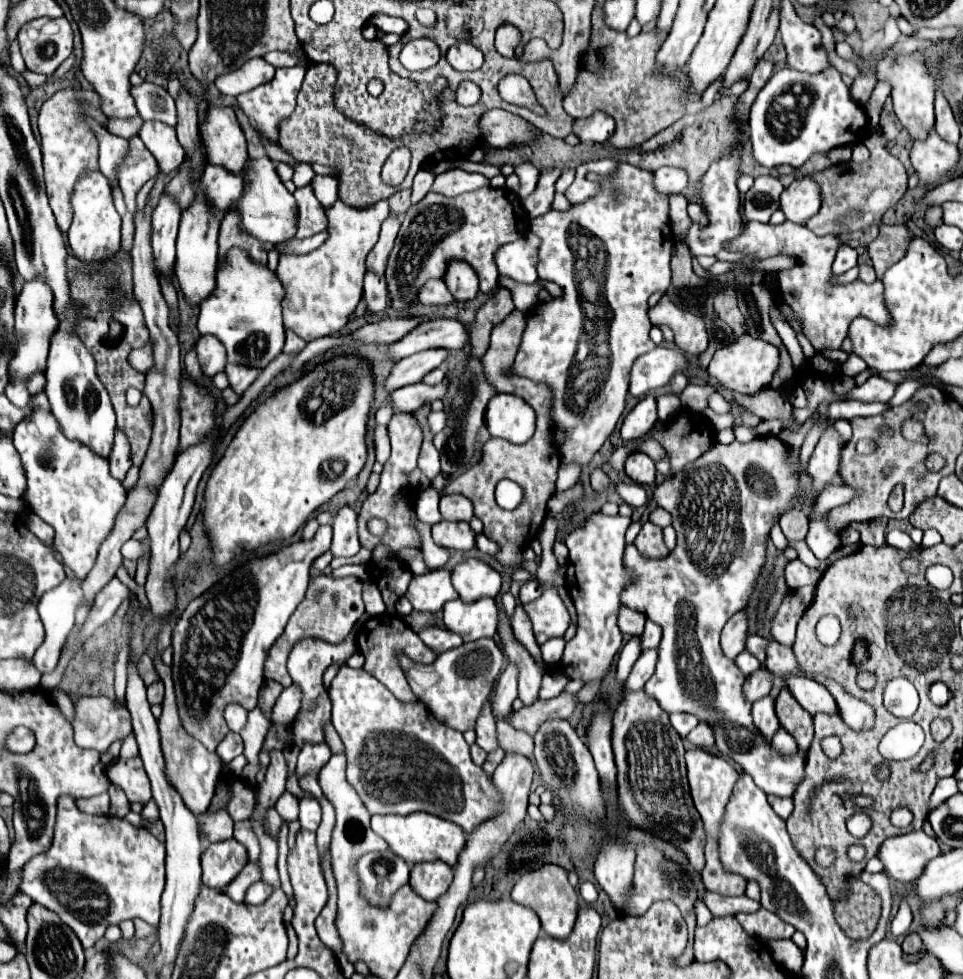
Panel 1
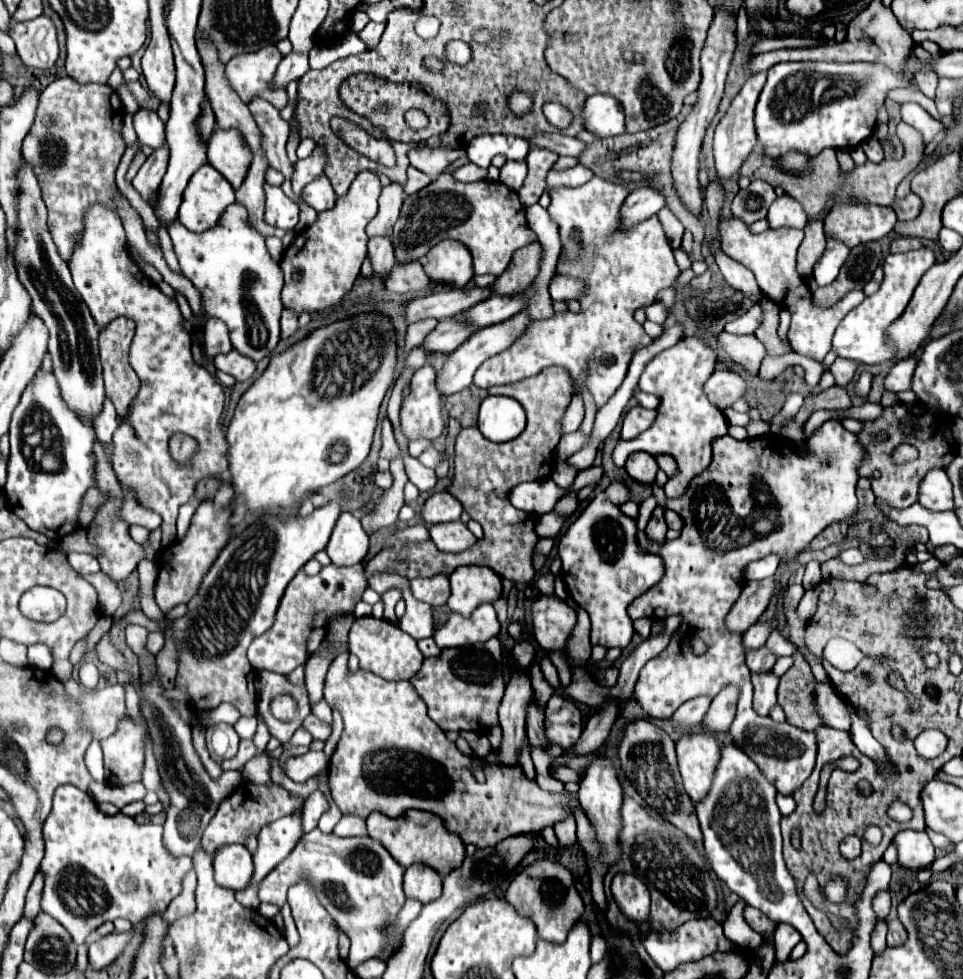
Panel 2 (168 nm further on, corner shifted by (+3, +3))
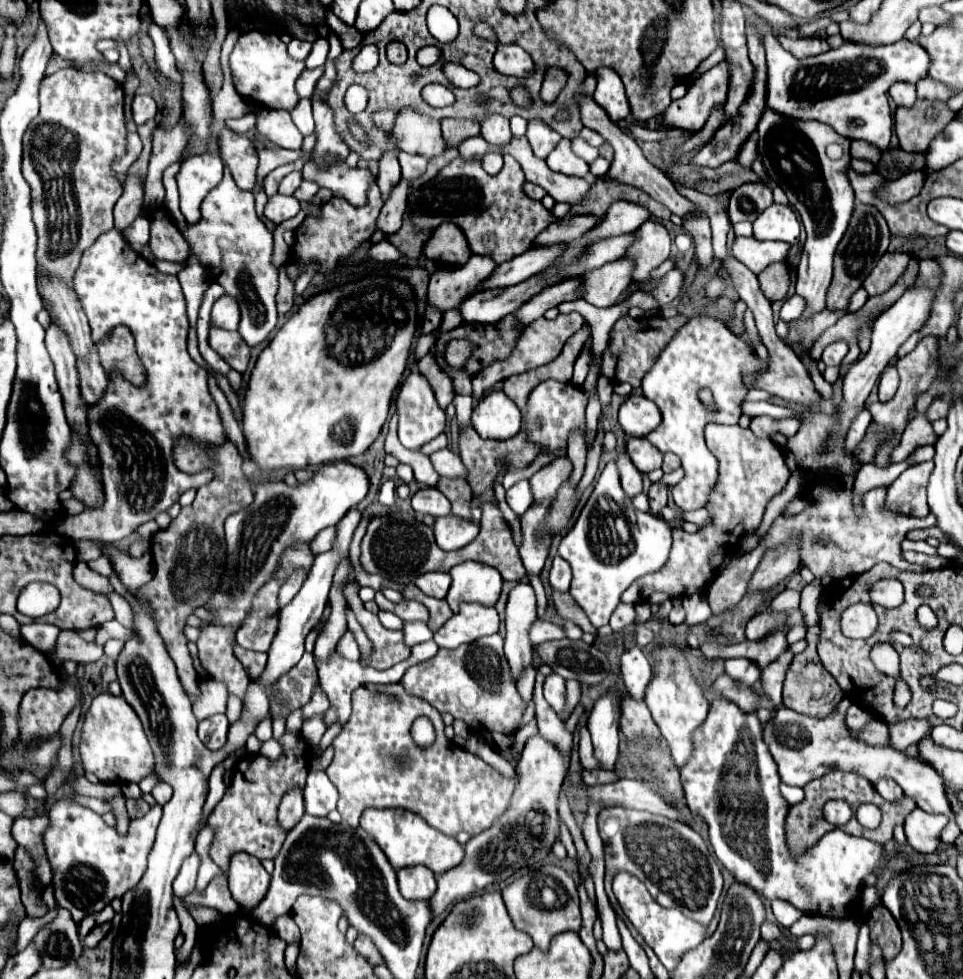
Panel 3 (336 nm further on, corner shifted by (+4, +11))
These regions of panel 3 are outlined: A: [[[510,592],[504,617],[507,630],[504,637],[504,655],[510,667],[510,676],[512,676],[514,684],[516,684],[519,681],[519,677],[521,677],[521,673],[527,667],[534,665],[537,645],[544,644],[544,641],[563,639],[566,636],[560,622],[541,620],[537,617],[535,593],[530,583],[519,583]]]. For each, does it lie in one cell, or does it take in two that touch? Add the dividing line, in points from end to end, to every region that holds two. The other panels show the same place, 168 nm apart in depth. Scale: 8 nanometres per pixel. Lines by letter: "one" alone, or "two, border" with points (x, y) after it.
A: two, border (538, 618), (529, 626), (527, 631), (529, 644), (534, 649)

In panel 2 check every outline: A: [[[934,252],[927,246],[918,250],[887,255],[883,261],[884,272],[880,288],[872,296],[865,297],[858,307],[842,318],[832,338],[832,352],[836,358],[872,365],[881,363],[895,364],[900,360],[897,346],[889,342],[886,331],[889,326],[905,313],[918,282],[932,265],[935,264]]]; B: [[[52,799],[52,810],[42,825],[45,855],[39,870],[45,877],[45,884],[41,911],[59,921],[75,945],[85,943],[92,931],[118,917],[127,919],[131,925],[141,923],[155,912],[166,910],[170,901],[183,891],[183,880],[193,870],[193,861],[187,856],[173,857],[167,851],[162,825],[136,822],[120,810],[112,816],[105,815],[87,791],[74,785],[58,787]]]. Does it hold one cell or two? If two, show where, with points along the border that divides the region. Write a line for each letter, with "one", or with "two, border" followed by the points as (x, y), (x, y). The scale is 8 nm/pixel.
A: one
B: one

